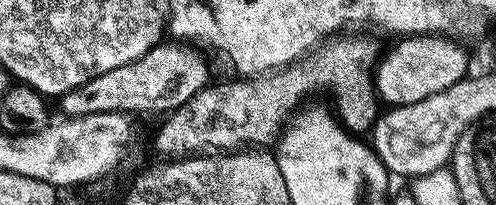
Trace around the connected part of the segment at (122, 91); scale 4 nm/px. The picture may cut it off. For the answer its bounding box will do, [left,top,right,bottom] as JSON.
[59,43,211,119]

